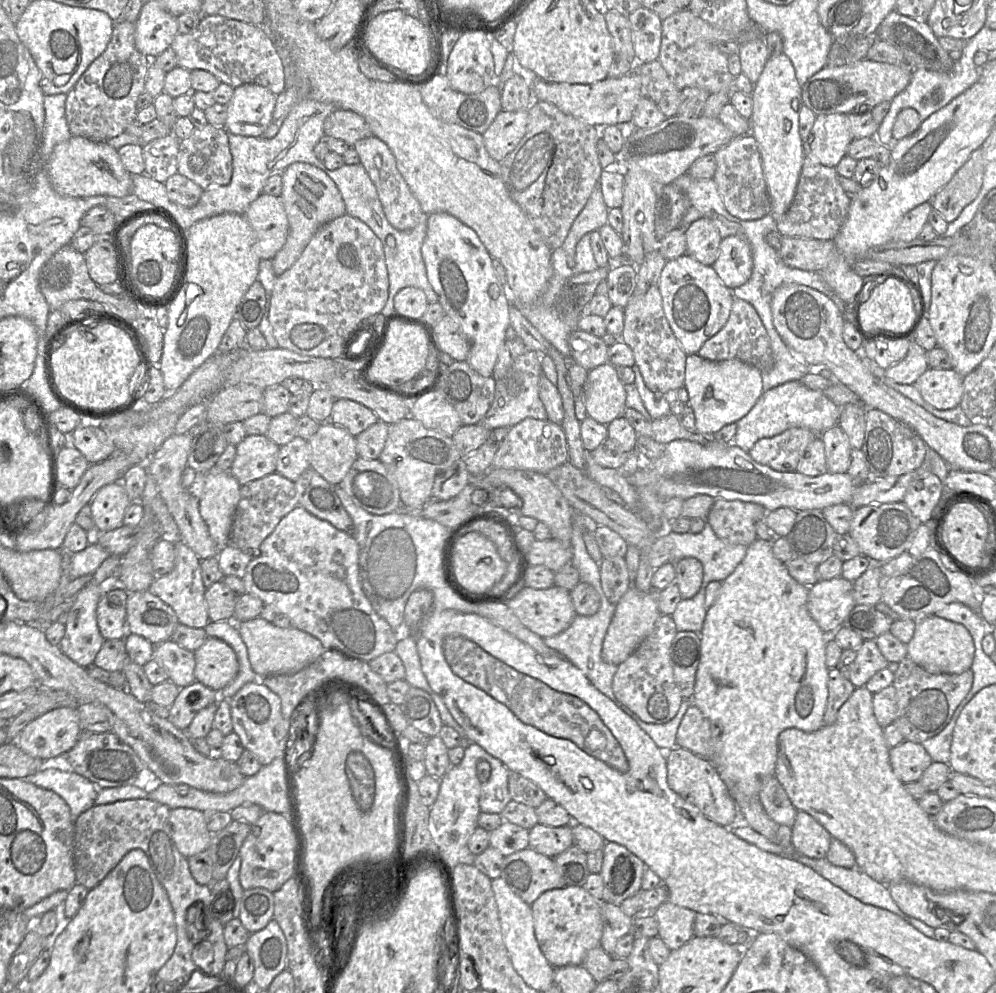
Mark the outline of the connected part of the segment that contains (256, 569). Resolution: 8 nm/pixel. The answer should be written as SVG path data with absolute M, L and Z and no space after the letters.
M297 505L281 519L247 565L242 578L245 593L256 595L265 605L275 607L290 619L293 628L317 638L325 650L338 650L352 658L369 662L384 653L393 652L397 640L396 633L374 611L363 592L358 560L359 546L353 537Z

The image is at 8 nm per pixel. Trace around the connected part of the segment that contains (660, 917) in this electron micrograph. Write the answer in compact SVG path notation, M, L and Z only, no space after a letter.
M666 900L652 914L658 922L658 937L671 951L680 948L694 937L696 912L693 910Z

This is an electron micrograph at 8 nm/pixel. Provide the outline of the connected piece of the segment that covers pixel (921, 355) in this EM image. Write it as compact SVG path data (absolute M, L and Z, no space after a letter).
M915 339L910 340L906 356L885 370L885 376L899 384L914 384L929 368L926 350Z

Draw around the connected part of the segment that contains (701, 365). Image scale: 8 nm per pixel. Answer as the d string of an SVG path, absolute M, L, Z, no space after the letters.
M697 353L686 356L684 386L688 391L688 403L695 415L696 430L703 435L713 435L727 424L736 423L754 406L763 393L762 372L738 359L711 361Z

